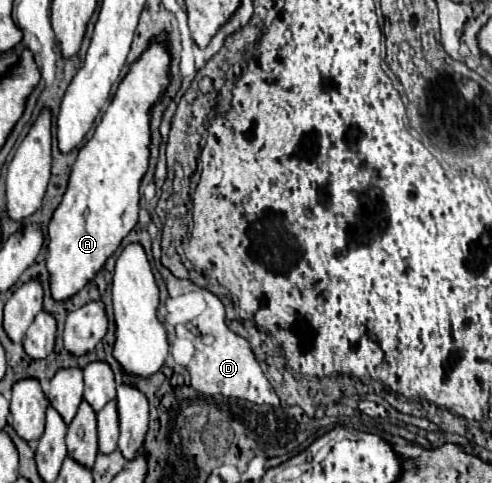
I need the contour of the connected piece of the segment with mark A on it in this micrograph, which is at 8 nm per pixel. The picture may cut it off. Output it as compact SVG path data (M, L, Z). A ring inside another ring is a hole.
M158 35L144 55L132 63L92 139L78 151L68 189L52 213L48 223L46 269L50 273L52 299L58 303L68 301L84 289L138 223L138 189L150 155L150 107L158 103L168 85L170 55L164 43L166 37Z

